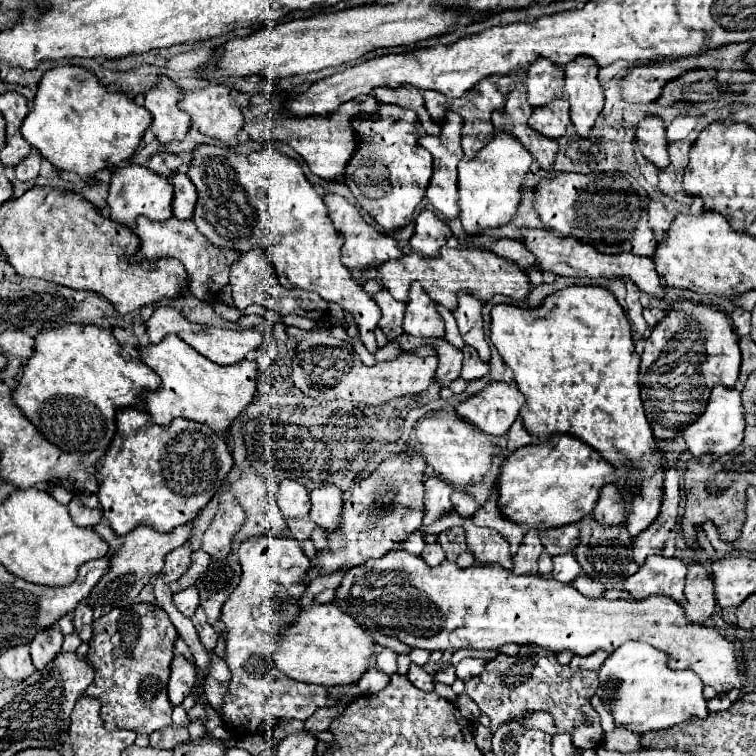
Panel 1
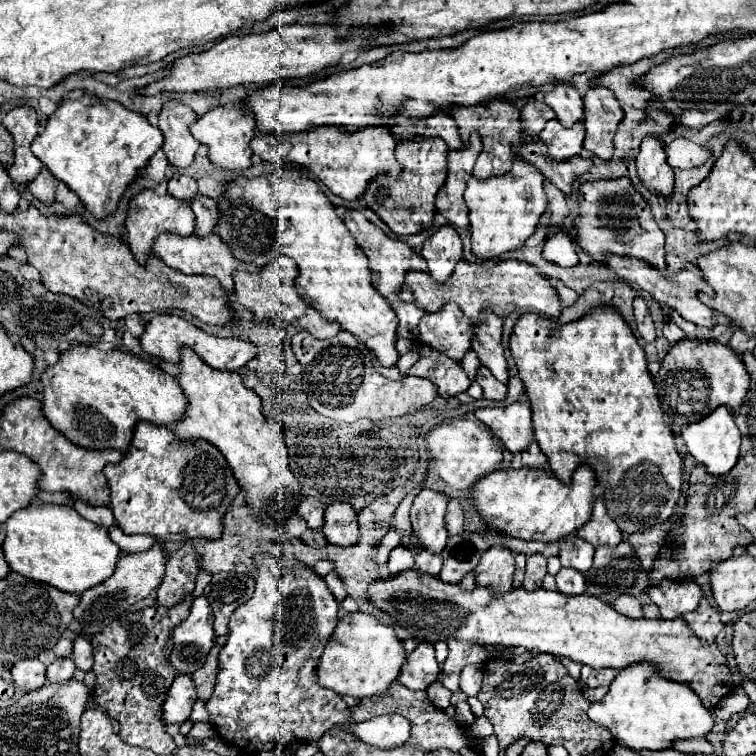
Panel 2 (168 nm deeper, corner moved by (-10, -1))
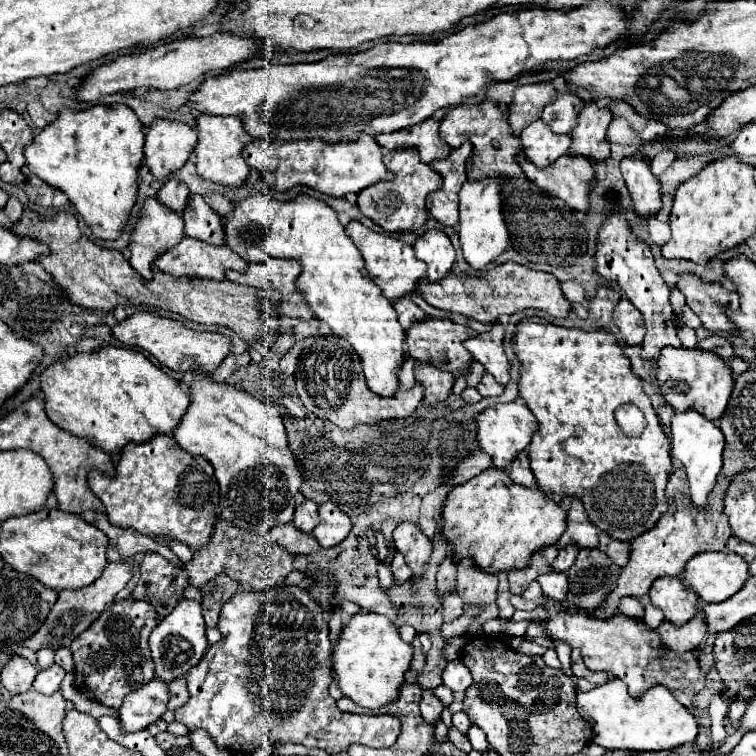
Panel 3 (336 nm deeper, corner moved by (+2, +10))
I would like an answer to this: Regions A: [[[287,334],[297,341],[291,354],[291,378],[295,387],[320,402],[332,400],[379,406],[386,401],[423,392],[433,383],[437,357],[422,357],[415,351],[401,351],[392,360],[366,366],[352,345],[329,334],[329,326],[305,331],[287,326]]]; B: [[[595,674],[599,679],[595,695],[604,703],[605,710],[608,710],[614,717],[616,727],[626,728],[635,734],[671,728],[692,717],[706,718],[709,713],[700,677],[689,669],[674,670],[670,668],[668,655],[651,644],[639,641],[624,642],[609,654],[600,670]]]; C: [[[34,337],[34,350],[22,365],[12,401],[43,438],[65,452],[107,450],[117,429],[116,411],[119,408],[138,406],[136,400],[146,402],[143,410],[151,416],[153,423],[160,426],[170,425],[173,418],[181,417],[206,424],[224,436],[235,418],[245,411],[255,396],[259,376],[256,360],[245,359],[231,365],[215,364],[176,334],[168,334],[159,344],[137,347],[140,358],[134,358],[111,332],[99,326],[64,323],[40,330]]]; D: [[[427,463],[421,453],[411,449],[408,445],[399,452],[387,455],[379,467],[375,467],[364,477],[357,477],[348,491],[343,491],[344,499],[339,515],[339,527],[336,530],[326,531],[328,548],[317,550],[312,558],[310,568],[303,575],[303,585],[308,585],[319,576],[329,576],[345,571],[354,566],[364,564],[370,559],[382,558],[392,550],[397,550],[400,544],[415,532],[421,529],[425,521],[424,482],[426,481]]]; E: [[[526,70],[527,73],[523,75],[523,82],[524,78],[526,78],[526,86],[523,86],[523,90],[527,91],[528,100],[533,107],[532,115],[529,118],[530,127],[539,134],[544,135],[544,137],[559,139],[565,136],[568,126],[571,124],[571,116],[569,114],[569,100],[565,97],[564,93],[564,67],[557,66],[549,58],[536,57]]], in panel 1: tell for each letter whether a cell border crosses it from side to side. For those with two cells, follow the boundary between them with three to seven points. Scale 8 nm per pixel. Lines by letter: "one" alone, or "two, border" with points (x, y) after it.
A: one
B: one
C: two, border (139, 358), (157, 375), (160, 381), (155, 389), (147, 389), (141, 396), (141, 400)
D: one
E: two, border (564, 95), (556, 96), (544, 105), (533, 107)

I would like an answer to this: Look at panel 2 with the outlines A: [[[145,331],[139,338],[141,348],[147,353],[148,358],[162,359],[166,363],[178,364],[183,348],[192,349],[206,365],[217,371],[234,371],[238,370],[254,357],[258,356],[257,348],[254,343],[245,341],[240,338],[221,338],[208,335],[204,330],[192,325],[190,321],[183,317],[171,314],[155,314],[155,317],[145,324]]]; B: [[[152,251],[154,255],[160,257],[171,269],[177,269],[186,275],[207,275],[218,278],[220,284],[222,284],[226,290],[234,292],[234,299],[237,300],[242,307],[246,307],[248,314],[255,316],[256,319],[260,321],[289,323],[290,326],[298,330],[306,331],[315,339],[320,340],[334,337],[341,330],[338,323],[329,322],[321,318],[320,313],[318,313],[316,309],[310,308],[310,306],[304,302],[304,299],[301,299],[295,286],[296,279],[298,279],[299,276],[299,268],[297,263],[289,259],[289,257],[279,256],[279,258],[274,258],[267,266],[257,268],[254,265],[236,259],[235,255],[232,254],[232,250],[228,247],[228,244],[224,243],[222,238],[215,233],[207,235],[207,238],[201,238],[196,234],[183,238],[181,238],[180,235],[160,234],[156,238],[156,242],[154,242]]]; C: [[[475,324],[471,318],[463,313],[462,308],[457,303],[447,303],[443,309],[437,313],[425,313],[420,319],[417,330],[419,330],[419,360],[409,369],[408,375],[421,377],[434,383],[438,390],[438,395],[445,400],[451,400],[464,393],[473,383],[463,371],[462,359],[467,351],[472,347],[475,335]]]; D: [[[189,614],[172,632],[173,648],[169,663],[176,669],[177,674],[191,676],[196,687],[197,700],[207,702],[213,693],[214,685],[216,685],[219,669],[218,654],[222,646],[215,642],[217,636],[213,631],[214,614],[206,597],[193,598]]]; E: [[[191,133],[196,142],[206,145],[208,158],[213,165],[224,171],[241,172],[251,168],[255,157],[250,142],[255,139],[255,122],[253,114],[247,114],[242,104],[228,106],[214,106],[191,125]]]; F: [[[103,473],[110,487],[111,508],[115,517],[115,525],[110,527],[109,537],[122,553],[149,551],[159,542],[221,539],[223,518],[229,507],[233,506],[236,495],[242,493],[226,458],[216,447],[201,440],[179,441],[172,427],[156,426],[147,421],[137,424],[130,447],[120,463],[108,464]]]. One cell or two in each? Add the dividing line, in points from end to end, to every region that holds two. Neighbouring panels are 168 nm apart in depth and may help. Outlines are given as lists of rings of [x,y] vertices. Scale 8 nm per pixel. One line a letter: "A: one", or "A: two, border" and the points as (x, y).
A: one
B: two, border (259, 270), (252, 272), (238, 269), (232, 275), (233, 291)
C: two, border (421, 345), (427, 346), (438, 353), (445, 354), (459, 363)
D: two, border (215, 642), (207, 653), (203, 664), (190, 675)
E: one
F: two, border (115, 523), (125, 534), (146, 533), (159, 541)

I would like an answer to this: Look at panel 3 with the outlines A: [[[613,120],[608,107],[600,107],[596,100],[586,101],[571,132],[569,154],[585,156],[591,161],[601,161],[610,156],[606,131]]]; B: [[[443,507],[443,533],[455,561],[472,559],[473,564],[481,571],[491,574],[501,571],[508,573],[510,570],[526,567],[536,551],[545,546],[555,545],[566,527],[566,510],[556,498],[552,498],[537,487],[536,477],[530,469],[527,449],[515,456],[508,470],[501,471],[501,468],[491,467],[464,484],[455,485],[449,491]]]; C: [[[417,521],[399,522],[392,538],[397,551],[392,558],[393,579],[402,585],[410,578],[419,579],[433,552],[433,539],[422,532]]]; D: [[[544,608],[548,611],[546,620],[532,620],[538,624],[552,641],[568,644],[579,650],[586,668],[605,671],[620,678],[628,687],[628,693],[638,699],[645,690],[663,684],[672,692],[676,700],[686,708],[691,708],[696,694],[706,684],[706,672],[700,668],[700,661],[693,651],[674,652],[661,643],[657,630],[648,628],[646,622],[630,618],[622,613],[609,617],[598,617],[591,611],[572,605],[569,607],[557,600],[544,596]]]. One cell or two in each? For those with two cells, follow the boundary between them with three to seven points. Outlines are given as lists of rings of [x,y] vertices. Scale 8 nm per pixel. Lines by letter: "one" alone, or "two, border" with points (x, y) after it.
A: one
B: two, border (508, 470), (508, 474), (515, 483), (536, 487)
C: two, border (397, 551), (404, 556), (404, 561), (408, 565), (411, 577)
D: one

